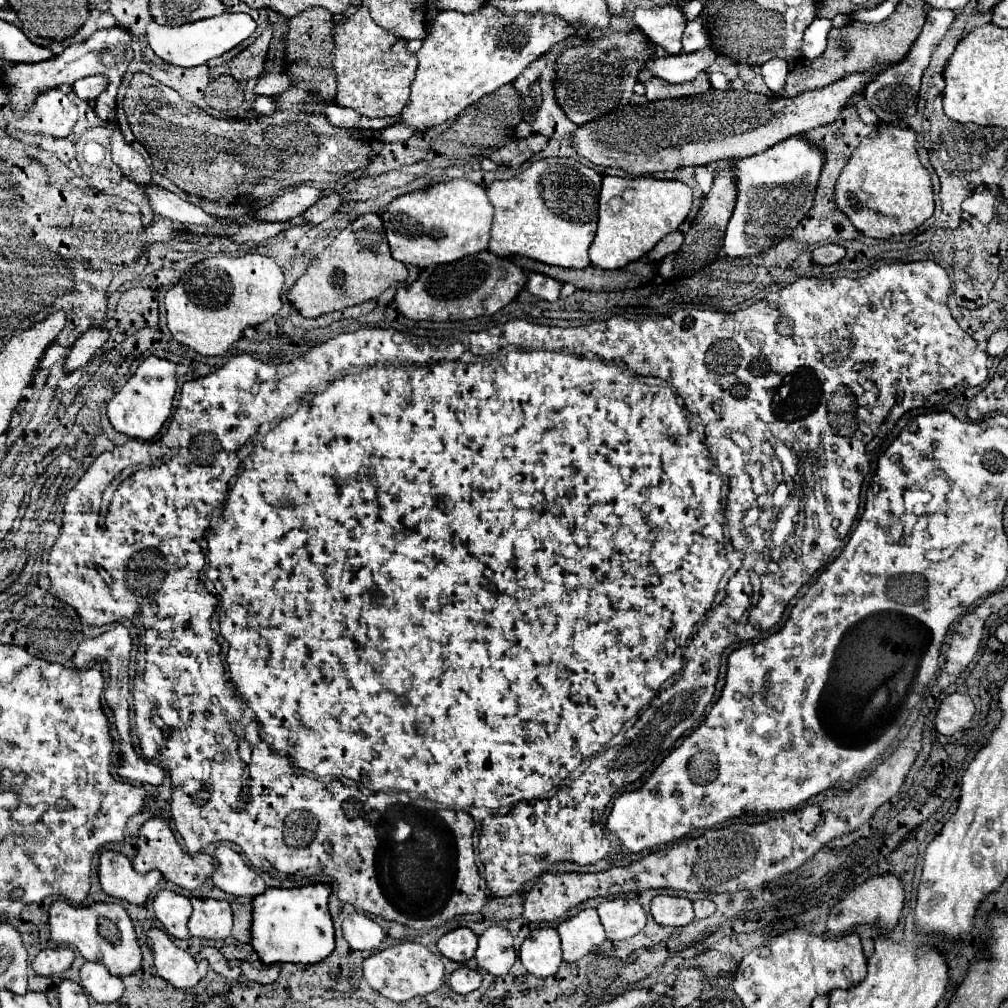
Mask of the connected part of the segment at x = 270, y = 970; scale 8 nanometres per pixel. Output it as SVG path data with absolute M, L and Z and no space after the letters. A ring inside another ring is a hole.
M233 961L231 965L237 965L243 969L243 975L255 983L261 983L261 985L267 985L267 983L273 983L279 975L279 965L267 965L267 967L253 967L251 963L247 961Z

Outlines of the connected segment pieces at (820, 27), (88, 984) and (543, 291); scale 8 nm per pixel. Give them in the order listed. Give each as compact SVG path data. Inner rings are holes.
M813 19L813 23L807 27L803 45L801 45L801 57L815 59L819 57L827 47L827 35L833 29L833 23L829 19Z
M85 963L81 967L81 985L99 1003L113 1003L123 995L123 981L109 975L103 963Z
M531 273L529 281L527 281L527 291L531 295L545 299L545 301L557 301L561 287L563 287L563 281L551 279L551 277L541 275L541 273Z

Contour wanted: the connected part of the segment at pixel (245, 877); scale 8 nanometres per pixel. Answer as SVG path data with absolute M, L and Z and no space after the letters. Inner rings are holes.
M219 845L215 849L215 859L219 861L219 867L213 871L211 879L221 891L235 897L253 899L267 889L265 881L251 867L247 867L241 855L229 845Z

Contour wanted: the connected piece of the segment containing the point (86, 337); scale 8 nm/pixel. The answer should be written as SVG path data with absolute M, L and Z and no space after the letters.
M91 327L87 329L71 347L71 353L65 361L67 371L77 371L87 365L87 361L93 357L93 353L109 339L109 331L103 327Z

